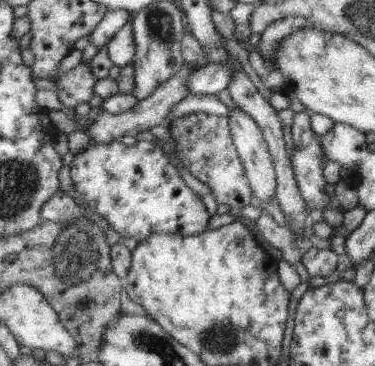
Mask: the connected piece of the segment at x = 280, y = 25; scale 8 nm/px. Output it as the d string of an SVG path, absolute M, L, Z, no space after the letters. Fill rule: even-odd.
M288 16L284 19L275 21L261 33L261 39L259 39L258 45L259 53L265 60L265 67L267 67L270 72L276 69L273 55L284 43L284 40L294 32L304 29L307 25L309 24L304 18Z

